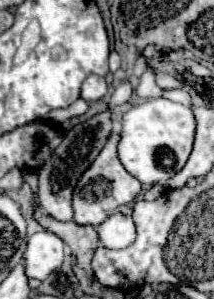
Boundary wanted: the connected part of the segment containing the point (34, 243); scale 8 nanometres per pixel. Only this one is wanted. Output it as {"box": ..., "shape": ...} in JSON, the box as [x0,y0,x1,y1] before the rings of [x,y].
{"box":[24,232,64,280],"shape":[[[36,232],[28,238],[28,248],[24,252],[24,270],[28,278],[46,280],[56,268],[60,268],[64,258],[64,242],[48,232]]]}

